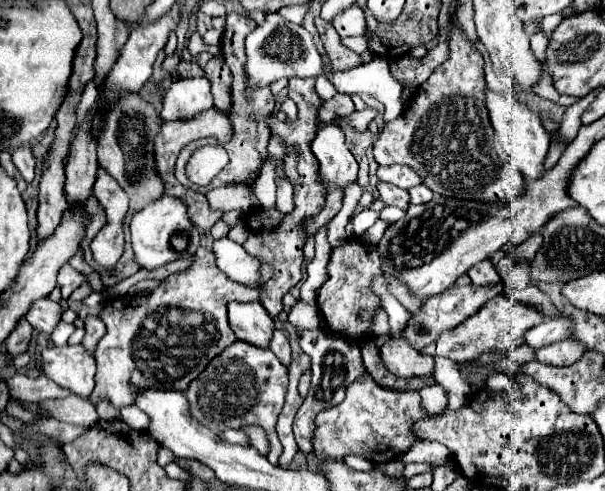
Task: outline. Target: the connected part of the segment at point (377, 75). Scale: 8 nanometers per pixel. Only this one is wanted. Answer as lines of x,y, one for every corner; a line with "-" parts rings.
375,57
373,61
347,71
331,71
327,73
327,79
333,83
337,93
373,95
377,101
385,105
389,121
393,121
403,111
403,101
401,101
403,87
399,81
391,77
389,63
383,57

